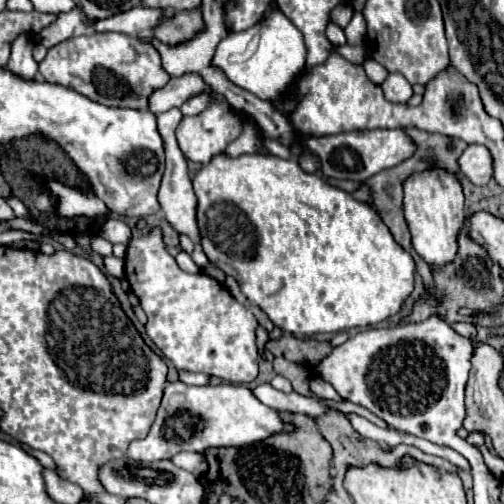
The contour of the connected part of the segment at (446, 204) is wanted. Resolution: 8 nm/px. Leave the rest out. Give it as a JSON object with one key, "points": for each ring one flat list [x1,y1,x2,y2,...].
{"points":[[416,176,416,180,408,180,408,184,404,184,404,218,406,218,410,234,412,234,412,246,426,264,430,264,430,266,452,264,458,254,456,238,458,238,460,228,466,222,462,184,456,184,456,180,452,180,452,176]]}

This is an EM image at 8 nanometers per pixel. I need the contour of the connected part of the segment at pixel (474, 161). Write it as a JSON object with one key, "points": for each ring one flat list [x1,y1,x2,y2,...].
{"points":[[470,144,460,156,460,172,472,180,476,186,486,186,494,174,494,164,490,150,480,144]]}

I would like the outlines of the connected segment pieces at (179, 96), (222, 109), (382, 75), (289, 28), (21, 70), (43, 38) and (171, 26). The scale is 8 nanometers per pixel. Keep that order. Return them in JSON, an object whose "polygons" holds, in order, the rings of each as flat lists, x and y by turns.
{"polygons":[[[184,74,184,76,172,78,164,88,160,88,152,94,150,112,154,112,158,116,170,108,182,106,186,100,190,100,192,96,198,96,202,92,212,92,212,88,202,80,200,74]],[[212,92,210,96,212,96,210,106,204,112,200,112,198,116,184,116,176,128,176,140,178,140,178,146,184,152,184,156,201,165,207,164,214,155,221,153,222,148,226,148,230,142,234,142,242,134,242,124,248,122,248,116,234,110,226,102,224,96,220,96,216,92]],[[372,58,366,60,364,68,366,68,366,74,370,76,370,80,374,84,382,84,386,80,386,76,388,76,388,72,384,70,384,66,382,64,376,64,376,60,372,60]],[[278,6,270,10,262,22,256,26,238,32,228,34,216,48,216,54,212,58,212,64,224,72,224,76,234,82,236,86,252,92,260,100,274,100,280,96,288,84,302,72,306,62,306,46,302,32,282,14]],[[20,36,16,44,12,46,12,56,8,62,8,70,14,76,20,76,24,80,34,80,38,72,38,64,32,58,32,40,28,36]],[[72,8,70,12,62,12,62,14,58,14,58,18,52,26,48,26,48,28,44,28,44,32,40,32,38,42,46,48,52,48,52,46,72,38,76,28,80,26,80,22,82,22,80,8]],[[176,12,172,20,164,20,160,28,156,28,154,36,168,46,178,46,192,40,198,32,206,28,202,12]]]}

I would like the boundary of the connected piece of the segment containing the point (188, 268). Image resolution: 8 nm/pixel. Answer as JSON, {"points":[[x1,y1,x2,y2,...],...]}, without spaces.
{"points":[[180,252,180,254,176,256,176,262,178,262,178,266,180,266,184,272,190,272,190,274,198,274,198,272,200,272,200,268,194,264,194,260,190,258,190,254,186,254,186,252]]}

